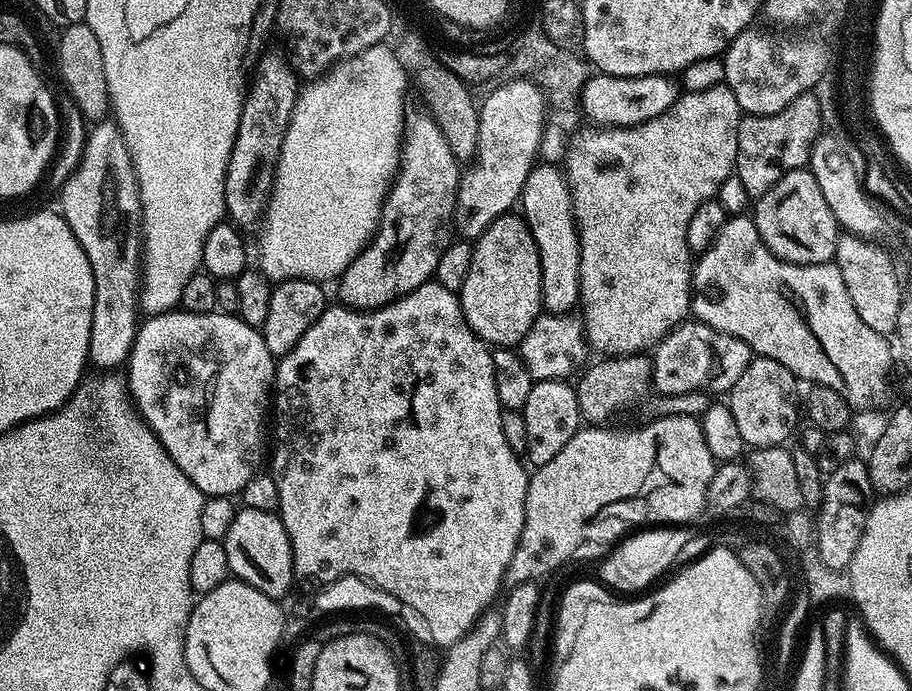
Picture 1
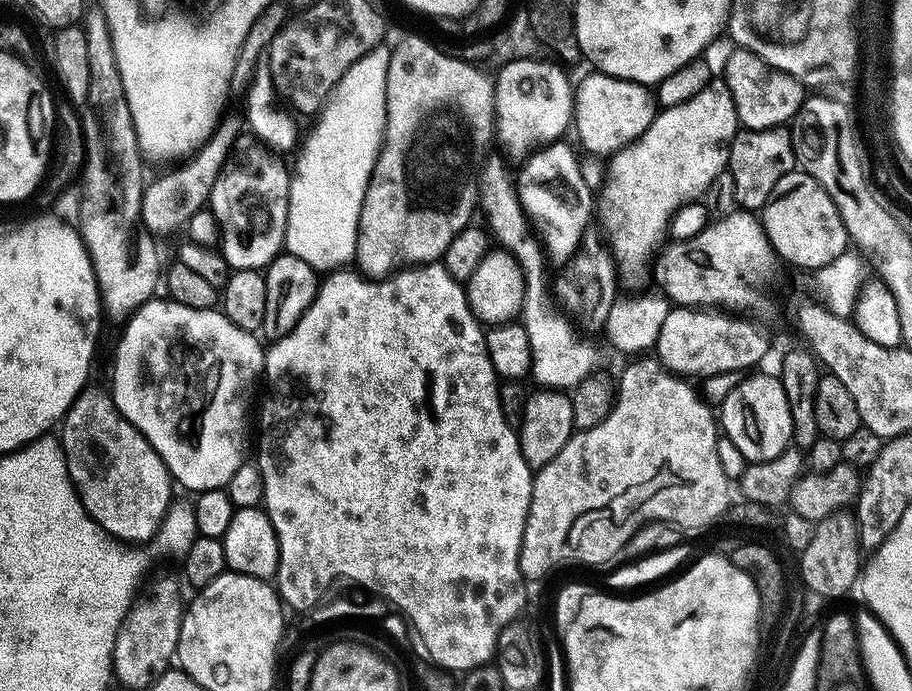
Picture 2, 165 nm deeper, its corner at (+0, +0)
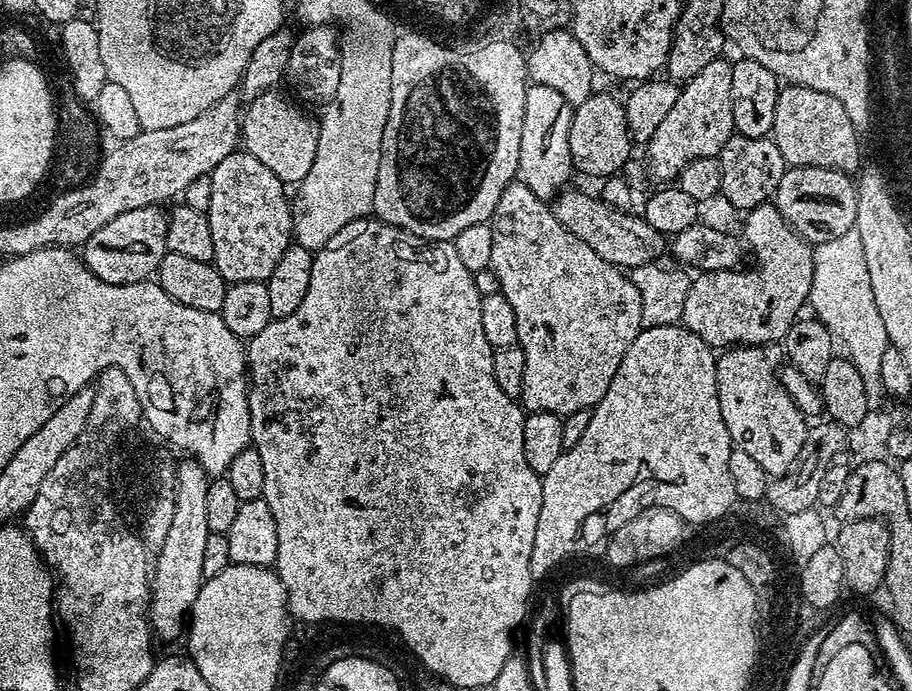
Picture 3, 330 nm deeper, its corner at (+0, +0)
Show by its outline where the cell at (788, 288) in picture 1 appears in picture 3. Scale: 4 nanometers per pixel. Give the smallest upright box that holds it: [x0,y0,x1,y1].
[551,188,665,270]

